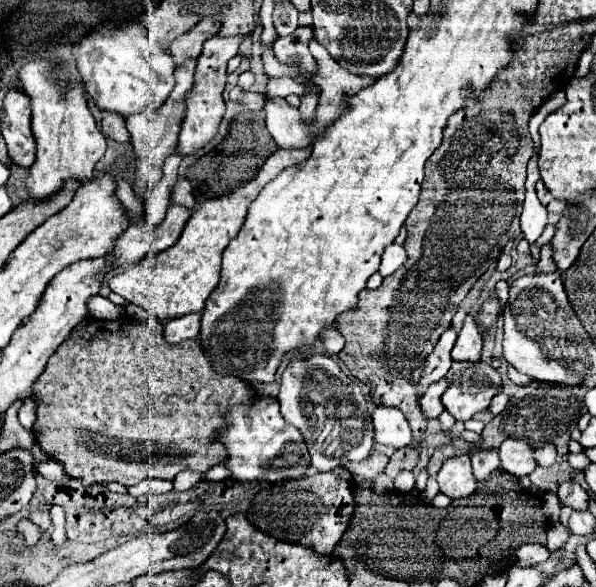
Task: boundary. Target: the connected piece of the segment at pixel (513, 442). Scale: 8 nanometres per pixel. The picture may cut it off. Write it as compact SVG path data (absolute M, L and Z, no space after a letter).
M508 439L500 445L500 467L502 471L522 477L534 471L536 461L532 457L532 447L520 439Z

